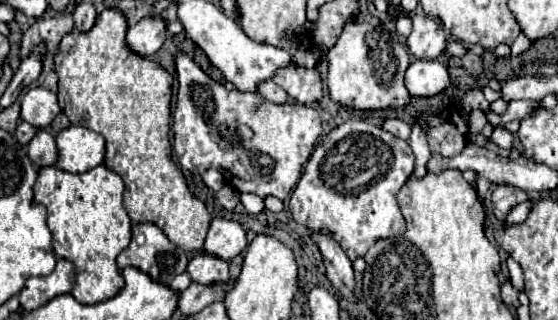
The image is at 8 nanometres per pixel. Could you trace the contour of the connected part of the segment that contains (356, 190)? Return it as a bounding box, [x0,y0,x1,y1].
[290,121,414,261]

